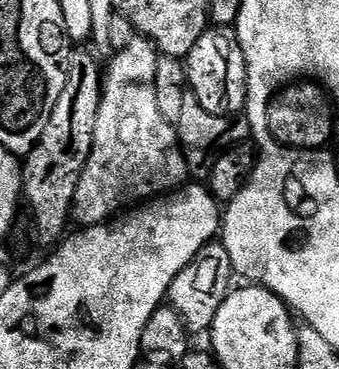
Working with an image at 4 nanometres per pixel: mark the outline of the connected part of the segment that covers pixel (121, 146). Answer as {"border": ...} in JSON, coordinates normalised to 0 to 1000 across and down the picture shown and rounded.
{"border":[[[398,103],[319,165],[280,385],[215,539],[212,593],[224,604],[230,596],[230,610],[307,607],[419,547],[531,512],[560,485],[522,350],[481,314],[457,260],[466,160],[463,127],[445,108]]]}

